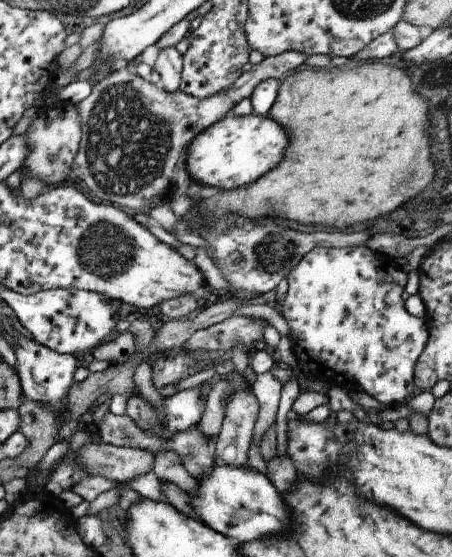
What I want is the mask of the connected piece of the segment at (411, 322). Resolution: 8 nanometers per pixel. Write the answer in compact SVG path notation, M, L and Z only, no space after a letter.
M349 246L344 248L315 247L315 249L312 249L303 256L303 259L299 261L293 271L289 272L286 279L288 281L288 291L285 297L283 297L283 301L278 309L292 329L289 339L292 343L300 372L311 374L319 381L335 383L335 385L343 388L347 392L363 391L367 393L367 395L377 399L379 403L389 405L390 407L397 407L407 399L407 395L413 393L413 389L415 389L416 386L414 382L414 367L427 343L428 327L426 326L424 318L411 315L403 306L404 300L401 294L406 290L407 274L405 269L399 268L394 257L389 257L383 252L374 252L367 246Z

